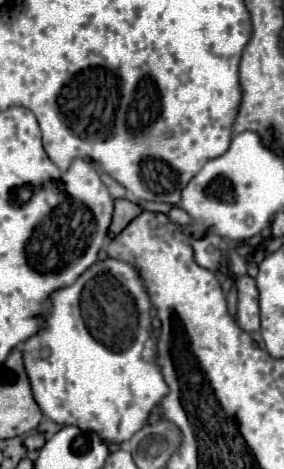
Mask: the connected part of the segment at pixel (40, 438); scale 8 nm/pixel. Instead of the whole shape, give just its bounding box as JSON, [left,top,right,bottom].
[25,433,45,451]

